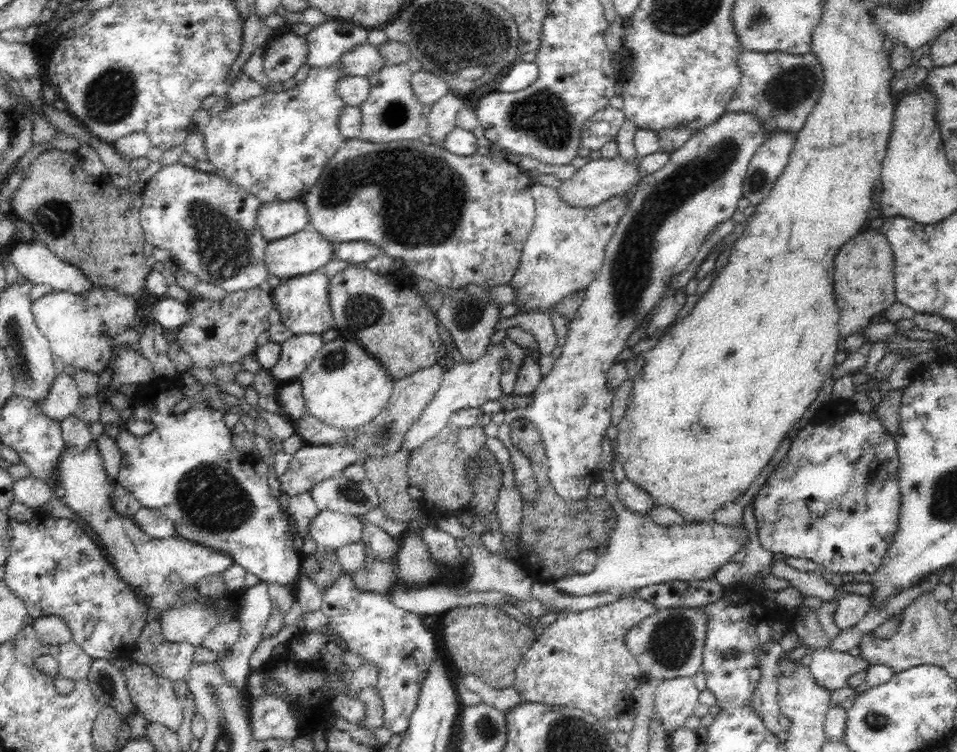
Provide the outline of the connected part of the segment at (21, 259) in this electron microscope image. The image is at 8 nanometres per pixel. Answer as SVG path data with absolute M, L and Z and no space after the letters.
M17 242L12 248L8 260L13 262L19 275L33 284L47 284L53 288L53 292L69 292L70 294L82 294L95 288L94 283L86 277L77 266L62 261L49 248L41 242Z

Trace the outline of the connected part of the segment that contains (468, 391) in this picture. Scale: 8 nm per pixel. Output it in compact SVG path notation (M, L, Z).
M496 343L487 348L487 352L476 362L450 363L443 373L443 379L434 398L422 411L421 417L406 431L404 440L399 450L414 450L422 446L424 442L434 438L440 430L450 424L450 416L453 412L465 408L476 408L488 401L498 401L501 396L506 396L500 387L501 360L506 358L506 350L501 343Z

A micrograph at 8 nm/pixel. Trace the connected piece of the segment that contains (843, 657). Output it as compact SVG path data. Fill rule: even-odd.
M830 648L817 650L811 654L812 660L809 671L812 678L820 684L820 687L834 692L846 686L846 680L862 670L868 670L870 661L859 657L853 657L846 652L835 651Z

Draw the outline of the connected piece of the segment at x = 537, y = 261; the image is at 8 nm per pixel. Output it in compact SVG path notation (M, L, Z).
M532 183L530 193L534 195L535 222L524 243L518 268L509 282L515 290L512 303L518 306L520 313L553 309L562 298L576 290L584 290L596 278L603 265L606 245L630 206L627 191L596 207L579 208L567 206L555 188Z

